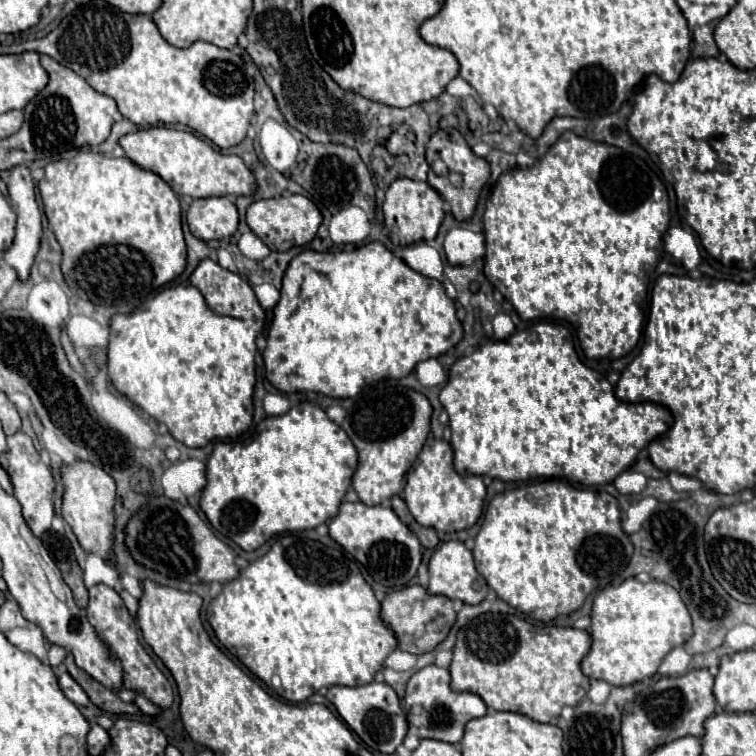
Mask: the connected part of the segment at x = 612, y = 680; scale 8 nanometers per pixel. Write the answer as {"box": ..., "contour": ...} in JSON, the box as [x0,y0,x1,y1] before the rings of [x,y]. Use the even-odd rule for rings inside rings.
{"box":[582,578,692,686],"contour":[[[628,578],[618,586],[598,592],[592,606],[592,648],[582,660],[582,672],[590,680],[604,680],[612,686],[630,686],[654,676],[662,658],[674,646],[692,636],[692,620],[678,592],[664,582],[638,582]]]}

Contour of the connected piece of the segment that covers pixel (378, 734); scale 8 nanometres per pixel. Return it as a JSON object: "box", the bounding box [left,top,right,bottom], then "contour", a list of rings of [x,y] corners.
{"box":[326,682,406,754],"contour":[[[370,682],[364,686],[332,686],[326,698],[334,704],[342,720],[364,740],[364,744],[382,754],[392,754],[406,736],[406,716],[394,688],[386,682]]]}

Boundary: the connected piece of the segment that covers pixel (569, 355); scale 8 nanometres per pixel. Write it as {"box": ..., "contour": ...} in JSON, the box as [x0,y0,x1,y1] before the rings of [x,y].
{"box":[440,322,674,486],"contour":[[[538,322],[538,326],[530,326],[528,330],[520,330],[514,332],[510,338],[506,340],[488,340],[484,342],[480,348],[476,348],[470,356],[462,356],[458,358],[452,366],[450,366],[450,374],[448,374],[448,382],[446,386],[440,390],[440,402],[444,406],[444,410],[450,416],[450,430],[452,430],[452,450],[454,450],[454,470],[460,476],[468,476],[468,474],[476,474],[476,476],[490,476],[490,478],[498,478],[498,480],[506,480],[506,482],[518,482],[518,480],[534,480],[534,478],[566,478],[574,484],[582,484],[582,486],[598,486],[598,484],[608,484],[612,482],[618,474],[622,474],[626,468],[630,468],[630,464],[636,460],[636,454],[648,446],[656,436],[664,434],[670,424],[674,424],[674,418],[670,416],[668,408],[662,408],[660,404],[652,404],[652,402],[642,402],[642,404],[626,404],[620,402],[614,396],[614,388],[612,384],[598,372],[586,368],[574,350],[572,344],[572,336],[566,328],[560,326],[552,326],[548,322]]]}

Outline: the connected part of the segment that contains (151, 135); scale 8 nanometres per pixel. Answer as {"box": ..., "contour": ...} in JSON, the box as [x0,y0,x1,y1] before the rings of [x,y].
{"box":[120,128,256,198],"contour":[[[146,128],[120,138],[120,146],[140,168],[158,174],[178,196],[210,198],[210,196],[248,196],[254,194],[256,184],[252,172],[244,166],[240,156],[226,156],[216,152],[208,142],[186,130],[176,128]]]}

